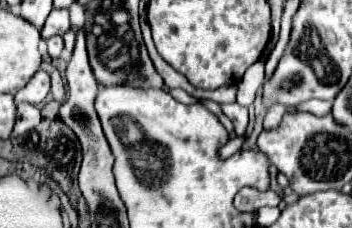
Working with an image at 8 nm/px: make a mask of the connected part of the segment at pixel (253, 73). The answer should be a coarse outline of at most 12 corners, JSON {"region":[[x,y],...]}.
{"region":[[265,57],[238,82],[238,104],[252,106],[265,77]]}

